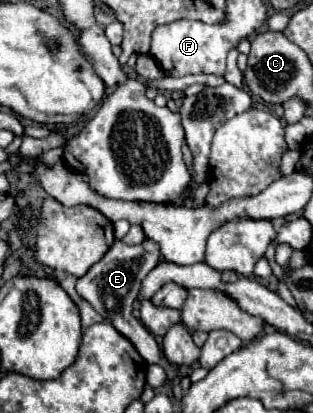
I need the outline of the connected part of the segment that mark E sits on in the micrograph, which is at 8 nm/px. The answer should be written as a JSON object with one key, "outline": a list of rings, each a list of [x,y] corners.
{"outline":[[[145,238],[141,244],[129,246],[123,240],[115,240],[115,244],[111,246],[111,250],[85,274],[77,280],[77,294],[87,300],[117,332],[121,332],[133,346],[135,350],[145,358],[147,364],[157,364],[161,358],[159,352],[159,344],[155,340],[155,336],[137,320],[133,318],[131,310],[133,310],[133,302],[137,298],[141,280],[159,264],[161,252],[157,242]]]}

